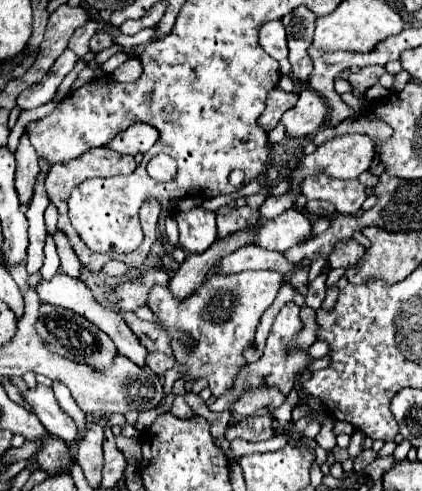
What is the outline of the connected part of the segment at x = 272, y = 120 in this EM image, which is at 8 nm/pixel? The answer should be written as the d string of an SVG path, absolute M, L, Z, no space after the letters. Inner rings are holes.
M274 87L272 91L268 91L268 99L266 99L266 109L264 113L258 117L258 125L266 131L274 129L280 121L280 117L292 109L298 101L298 95L296 93L286 93L282 91L280 87Z

